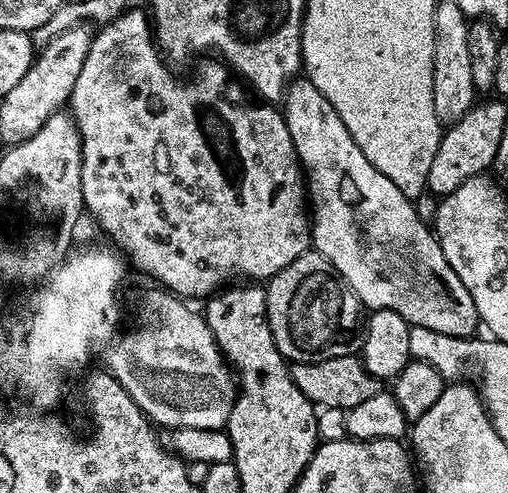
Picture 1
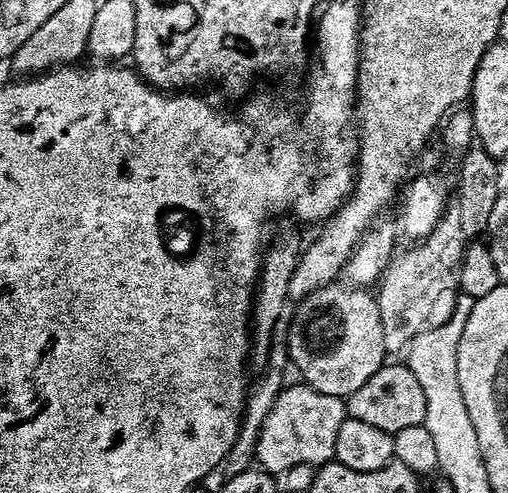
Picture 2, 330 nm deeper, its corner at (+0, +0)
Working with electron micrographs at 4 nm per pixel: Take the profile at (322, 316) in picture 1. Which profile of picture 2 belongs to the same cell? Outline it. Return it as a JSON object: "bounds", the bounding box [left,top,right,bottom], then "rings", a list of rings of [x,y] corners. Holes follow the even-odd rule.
{"bounds":[288,282,386,398],"rings":[[[333,282],[324,288],[314,290],[295,307],[296,317],[291,317],[288,325],[288,358],[291,367],[296,367],[300,371],[299,379],[312,388],[315,392],[322,394],[330,394],[331,396],[339,396],[347,398],[351,392],[358,390],[358,386],[362,386],[362,382],[366,382],[366,378],[370,378],[370,374],[377,372],[381,366],[386,363],[386,348],[384,346],[384,331],[382,331],[382,319],[379,313],[377,297],[373,295],[367,287],[364,286],[349,286],[344,282]]]}

